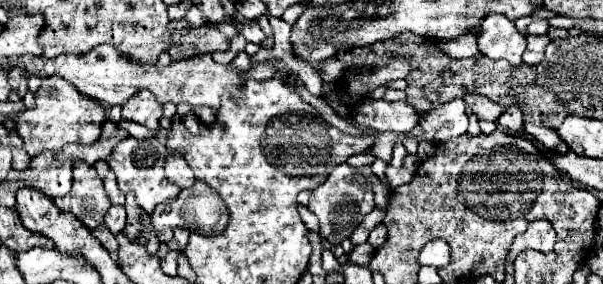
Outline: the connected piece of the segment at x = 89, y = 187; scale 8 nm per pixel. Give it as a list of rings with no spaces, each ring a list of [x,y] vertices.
[[[74,161],[72,189],[66,197],[56,199],[56,207],[62,211],[72,211],[88,229],[96,229],[104,223],[104,215],[112,205],[102,179],[96,169],[84,161]]]

